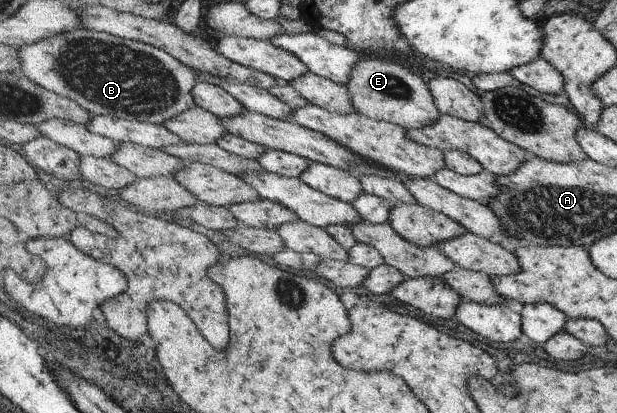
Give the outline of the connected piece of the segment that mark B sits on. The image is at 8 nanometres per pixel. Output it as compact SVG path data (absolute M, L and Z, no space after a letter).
M81 28L36 44L25 45L20 48L20 54L24 61L22 74L27 74L51 91L78 101L95 116L109 114L128 120L164 124L197 107L193 91L202 80L194 68L179 62L174 56L151 44Z

